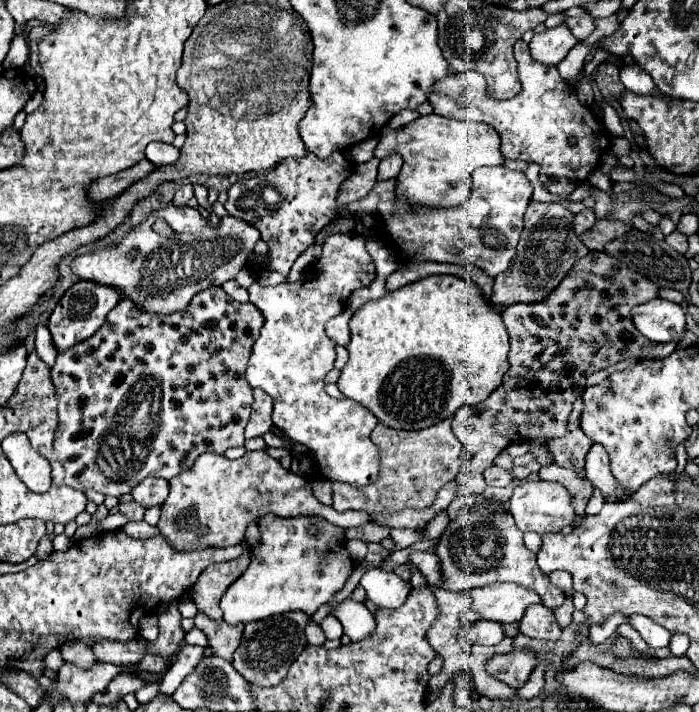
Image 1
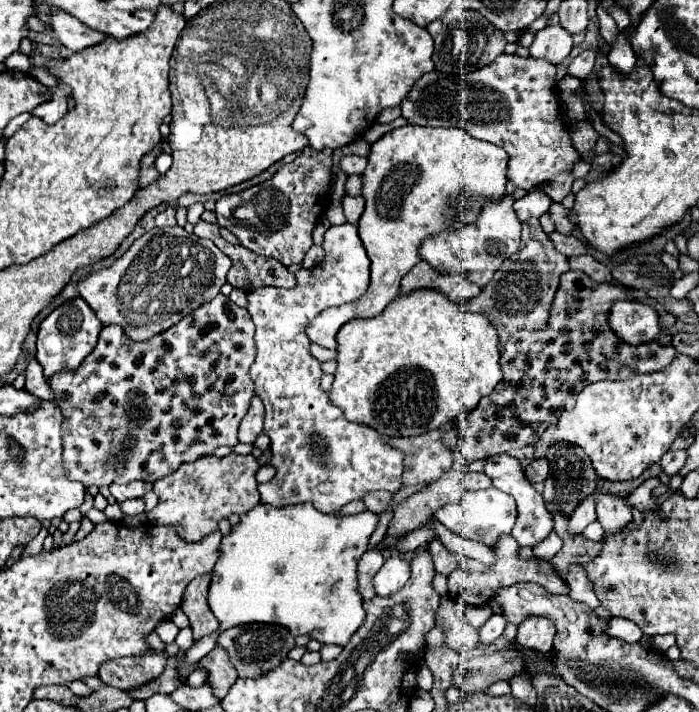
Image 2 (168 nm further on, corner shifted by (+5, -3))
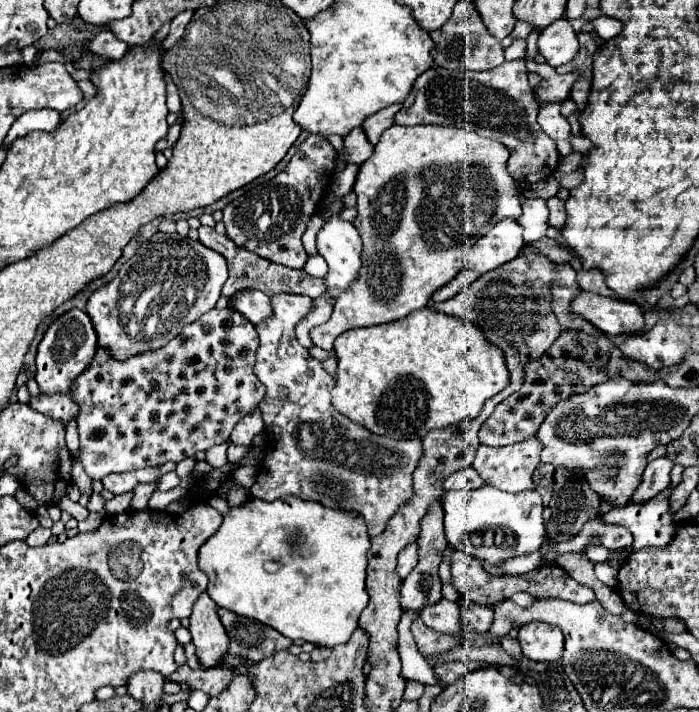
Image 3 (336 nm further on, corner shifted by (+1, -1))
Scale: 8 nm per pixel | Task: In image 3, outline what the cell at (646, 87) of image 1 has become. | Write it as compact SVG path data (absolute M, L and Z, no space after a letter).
M605 15L591 19L591 25L593 25L593 31L605 41L609 41L609 39L613 39L621 33L621 23L617 19L611 19L611 17L605 17Z

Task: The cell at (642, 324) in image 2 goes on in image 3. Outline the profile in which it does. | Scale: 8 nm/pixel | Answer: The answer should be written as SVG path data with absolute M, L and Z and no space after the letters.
M577 293L571 299L571 311L591 321L605 335L633 333L643 327L643 311L637 303L617 301L597 293Z

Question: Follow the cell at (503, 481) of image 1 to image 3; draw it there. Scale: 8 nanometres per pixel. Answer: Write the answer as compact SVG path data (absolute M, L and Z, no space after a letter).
M473 467L459 469L457 473L453 473L451 477L447 477L443 481L443 489L445 491L453 491L453 489L479 489L481 485L485 485L485 481L479 477L479 473L475 473Z

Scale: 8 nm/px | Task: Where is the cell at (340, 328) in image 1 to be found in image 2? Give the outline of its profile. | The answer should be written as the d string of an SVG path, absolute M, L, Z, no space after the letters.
M405 125L393 129L391 133L383 135L371 147L371 155L367 157L367 169L363 171L363 197L365 197L365 211L359 219L359 237L365 245L365 251L371 259L371 285L369 291L351 303L343 303L343 307L333 307L323 311L323 315L315 317L307 327L307 335L313 343L337 349L337 331L349 319L355 317L373 317L379 315L387 303L391 303L399 295L399 283L403 275L415 267L419 259L419 245L425 237L437 235L443 229L461 229L463 223L473 223L479 215L487 197L499 199L505 193L507 183L507 153L493 143L475 139L467 135L467 131L453 127L421 127L421 125Z

